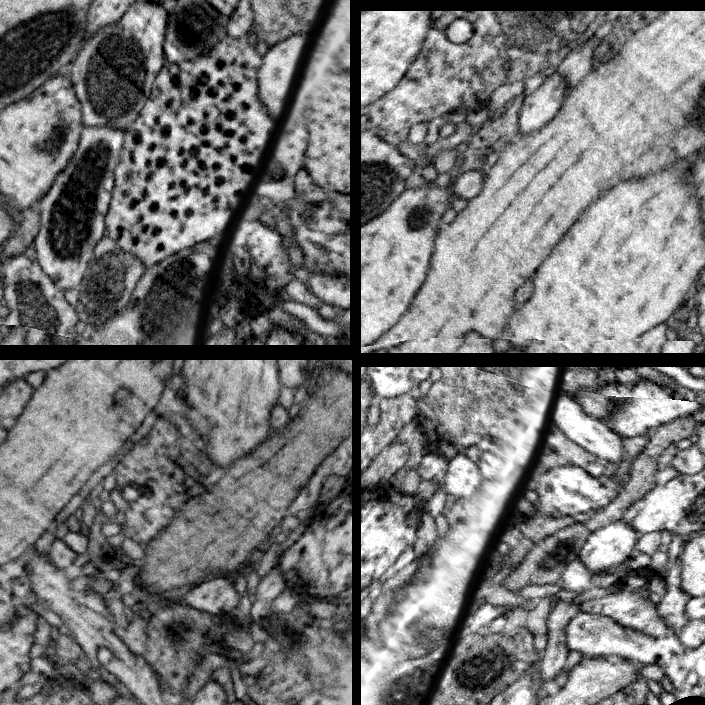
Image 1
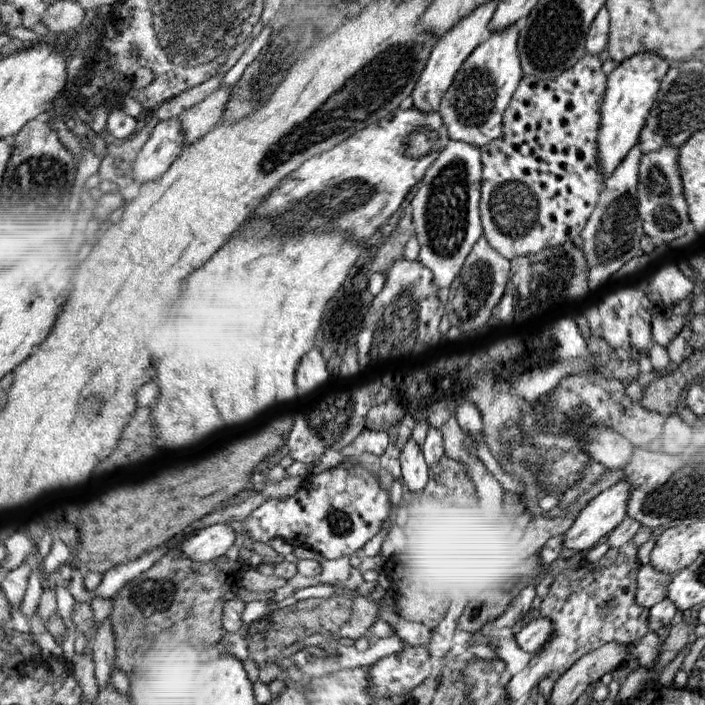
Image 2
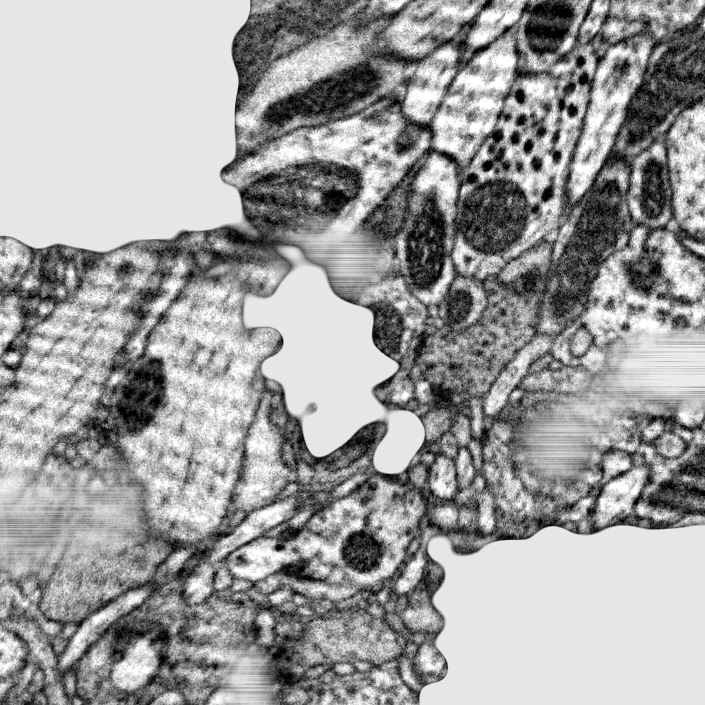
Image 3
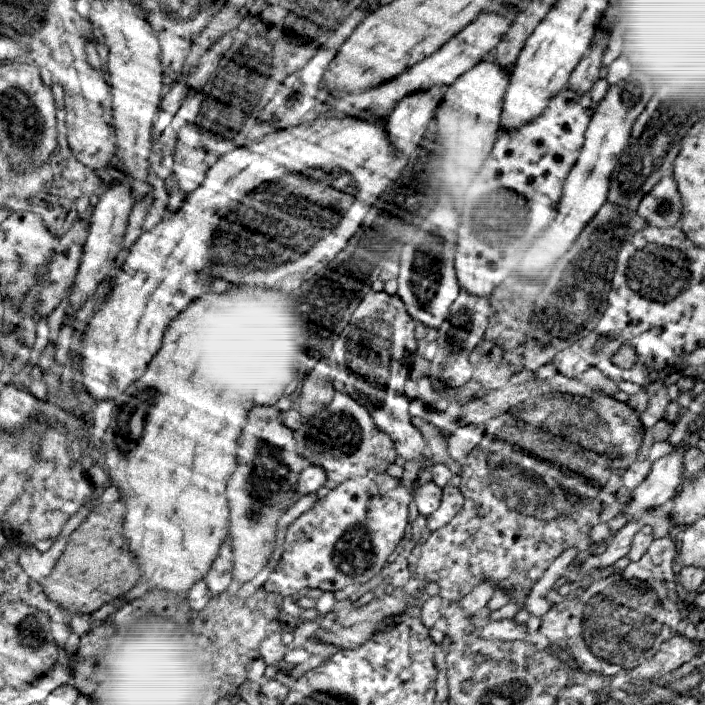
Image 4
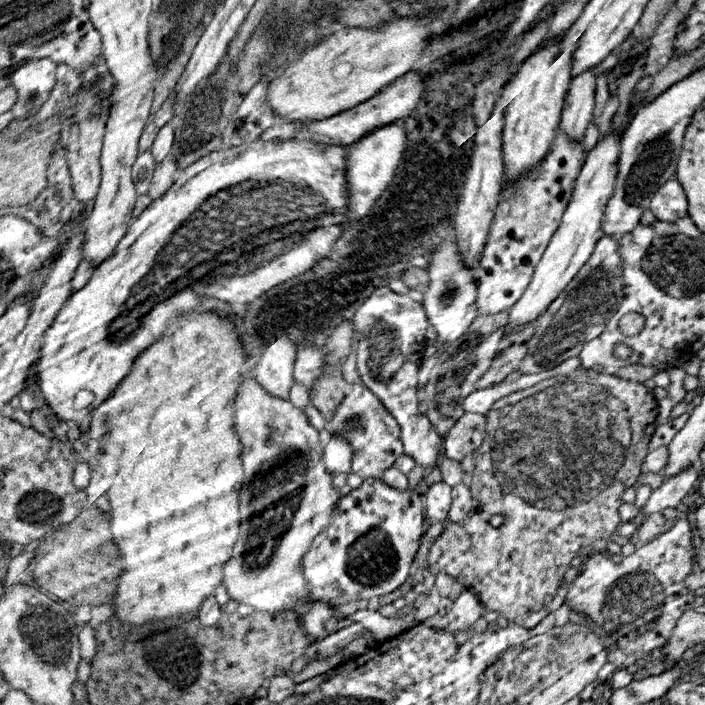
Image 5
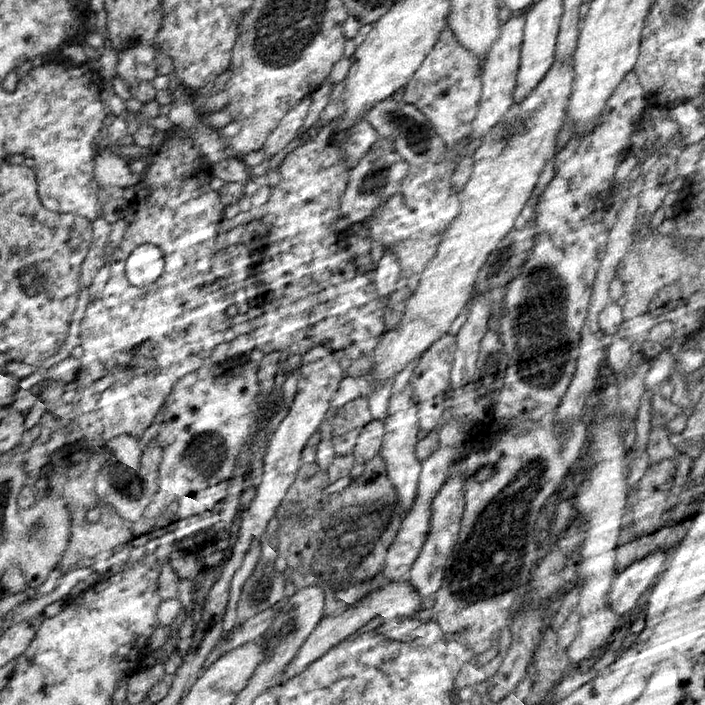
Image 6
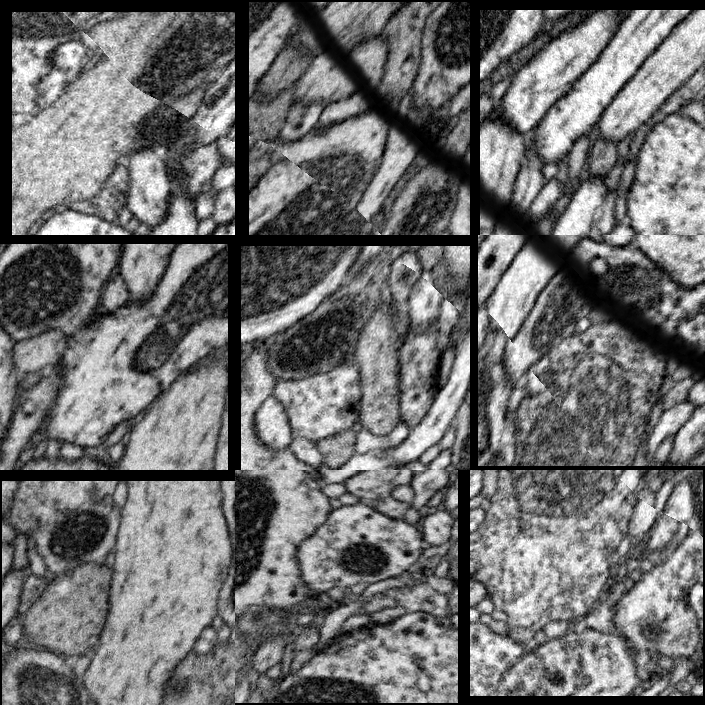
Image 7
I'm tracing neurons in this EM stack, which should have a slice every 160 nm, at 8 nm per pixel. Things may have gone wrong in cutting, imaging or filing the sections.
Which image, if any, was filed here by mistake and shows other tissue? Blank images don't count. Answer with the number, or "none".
6

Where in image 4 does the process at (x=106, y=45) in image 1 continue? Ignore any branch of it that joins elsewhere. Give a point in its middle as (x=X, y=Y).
(x=469, y=121)

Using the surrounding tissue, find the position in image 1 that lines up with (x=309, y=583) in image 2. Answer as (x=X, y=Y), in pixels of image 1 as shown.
(x=326, y=632)

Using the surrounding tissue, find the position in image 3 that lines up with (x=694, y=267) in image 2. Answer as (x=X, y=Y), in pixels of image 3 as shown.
(x=697, y=312)

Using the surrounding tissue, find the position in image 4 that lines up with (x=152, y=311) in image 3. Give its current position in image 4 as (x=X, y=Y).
(x=154, y=306)

